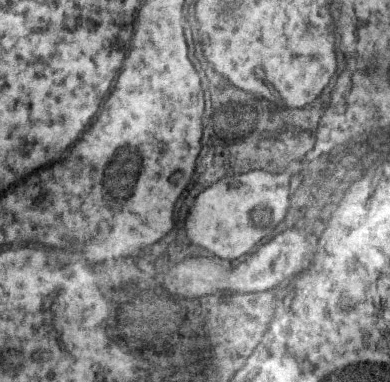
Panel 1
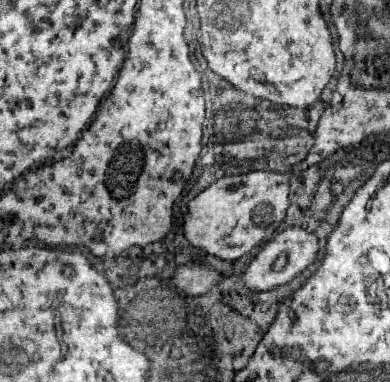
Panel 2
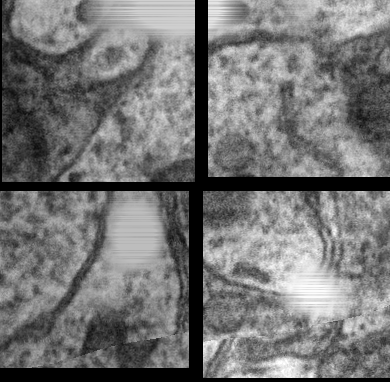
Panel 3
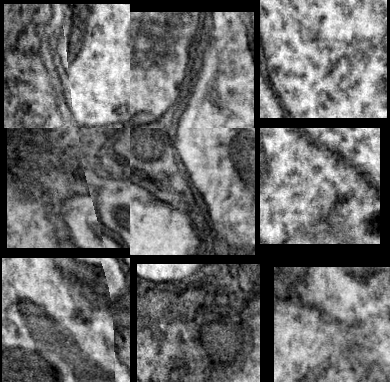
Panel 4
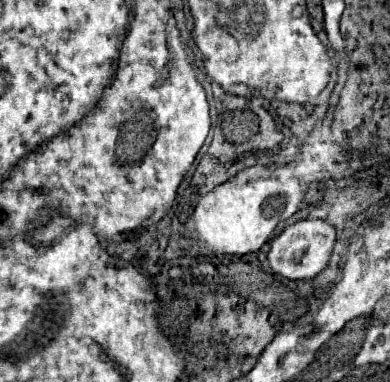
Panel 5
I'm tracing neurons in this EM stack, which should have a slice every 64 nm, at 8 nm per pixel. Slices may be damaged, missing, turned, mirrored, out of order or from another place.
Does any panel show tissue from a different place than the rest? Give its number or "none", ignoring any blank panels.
none

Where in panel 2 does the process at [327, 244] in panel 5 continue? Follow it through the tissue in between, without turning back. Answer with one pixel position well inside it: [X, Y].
[288, 253]

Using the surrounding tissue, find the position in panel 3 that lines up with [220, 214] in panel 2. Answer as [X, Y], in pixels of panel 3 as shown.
[44, 11]

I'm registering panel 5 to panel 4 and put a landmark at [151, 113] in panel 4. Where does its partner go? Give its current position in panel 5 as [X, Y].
[232, 84]

